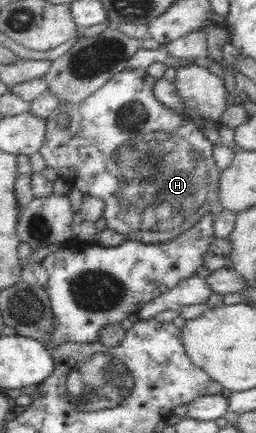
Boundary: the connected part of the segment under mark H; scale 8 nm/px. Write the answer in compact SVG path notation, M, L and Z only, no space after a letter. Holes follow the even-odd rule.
M145 70L119 71L115 72L112 75L112 79L109 79L105 85L97 89L96 93L89 95L89 97L83 99L83 101L59 104L53 111L53 114L45 119L47 121L45 138L41 148L38 149L46 165L53 167L58 175L65 179L65 182L69 184L70 188L77 187L77 189L83 193L83 196L89 195L113 205L113 207L105 211L102 215L102 217L105 218L107 228L123 234L127 240L143 242L145 244L165 243L175 236L181 235L186 229L189 229L192 225L199 222L199 219L211 213L213 209L217 209L220 198L218 195L220 169L215 164L215 160L213 160L212 153L214 145L212 145L207 136L202 133L198 125L187 121L188 119L184 119L182 115L164 107L155 96L153 96L155 81L156 79L149 76ZM61 114L69 115L69 119L71 119L65 129L59 127L59 119L57 117Z

